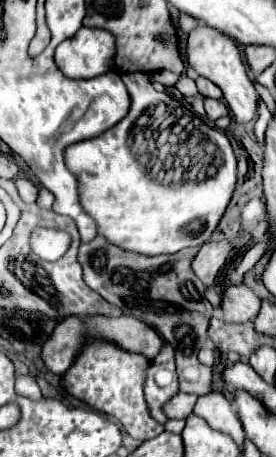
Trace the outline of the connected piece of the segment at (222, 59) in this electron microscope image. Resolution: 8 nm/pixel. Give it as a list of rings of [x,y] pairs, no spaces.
[[[199,25],[197,29],[193,29],[189,33],[189,41],[187,41],[187,63],[205,79],[213,81],[221,91],[223,91],[223,99],[229,105],[229,111],[233,115],[233,121],[239,125],[247,125],[257,117],[259,111],[259,95],[255,93],[255,87],[251,83],[251,79],[247,77],[247,65],[241,57],[241,51],[237,47],[237,43],[215,31],[213,27],[207,25]]]

